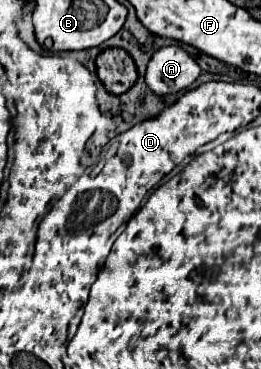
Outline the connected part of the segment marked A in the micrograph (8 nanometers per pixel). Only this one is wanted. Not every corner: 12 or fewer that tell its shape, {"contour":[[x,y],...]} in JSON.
{"contour":[[179,46],[151,56],[145,82],[155,94],[187,90],[201,68]]}

